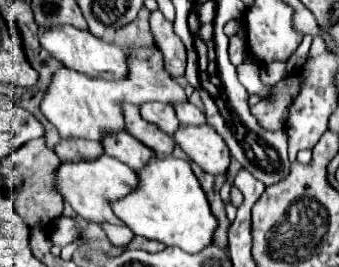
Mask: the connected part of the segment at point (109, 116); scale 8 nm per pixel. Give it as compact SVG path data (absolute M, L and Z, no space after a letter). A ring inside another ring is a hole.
M144 48L132 50L128 58L130 74L128 80L118 82L104 82L96 78L88 78L76 70L62 68L54 74L52 84L42 100L44 116L58 128L64 140L96 140L102 142L106 136L118 134L124 130L124 116L118 102L128 102L141 105L145 102L164 102L164 104L182 104L186 102L186 94L182 86L178 86L162 66L162 56L158 48Z

